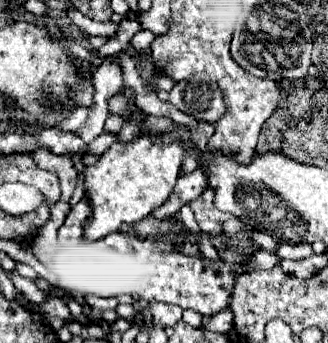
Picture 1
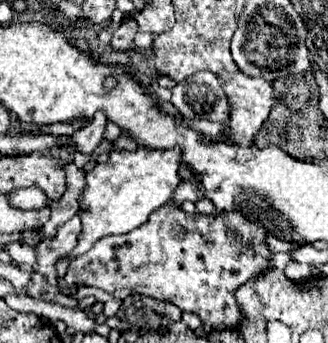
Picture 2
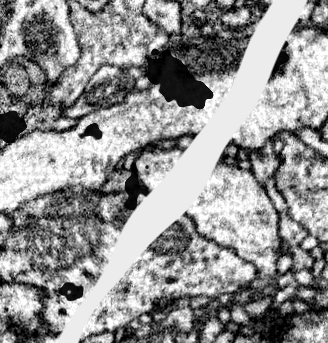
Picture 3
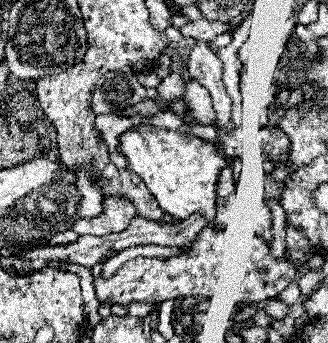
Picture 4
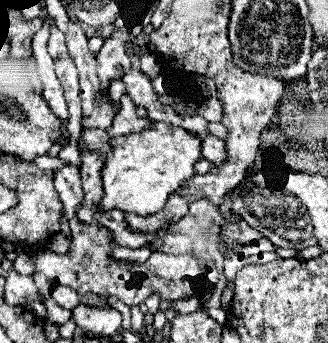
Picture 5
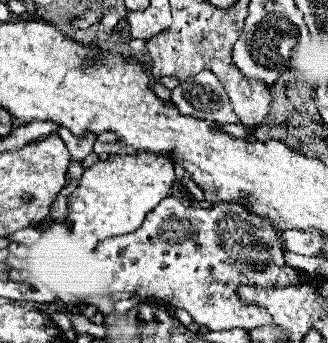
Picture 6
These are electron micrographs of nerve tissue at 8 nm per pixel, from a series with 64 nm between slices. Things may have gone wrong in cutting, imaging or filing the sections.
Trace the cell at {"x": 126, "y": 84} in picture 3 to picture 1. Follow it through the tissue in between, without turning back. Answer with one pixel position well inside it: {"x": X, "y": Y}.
{"x": 203, "y": 101}

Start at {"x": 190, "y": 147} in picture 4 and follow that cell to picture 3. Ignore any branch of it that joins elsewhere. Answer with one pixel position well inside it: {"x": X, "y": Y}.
{"x": 226, "y": 206}

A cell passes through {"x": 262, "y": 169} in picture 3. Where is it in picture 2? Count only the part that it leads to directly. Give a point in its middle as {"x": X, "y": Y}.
{"x": 88, "y": 140}

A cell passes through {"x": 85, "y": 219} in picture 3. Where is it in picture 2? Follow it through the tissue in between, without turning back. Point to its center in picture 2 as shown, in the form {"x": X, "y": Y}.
{"x": 196, "y": 261}

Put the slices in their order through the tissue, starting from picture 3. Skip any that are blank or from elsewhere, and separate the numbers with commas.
3, 6, 2, 1, 4, 5

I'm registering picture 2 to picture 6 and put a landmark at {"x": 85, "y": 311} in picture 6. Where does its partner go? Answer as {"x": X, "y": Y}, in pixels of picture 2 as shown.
{"x": 82, "y": 309}

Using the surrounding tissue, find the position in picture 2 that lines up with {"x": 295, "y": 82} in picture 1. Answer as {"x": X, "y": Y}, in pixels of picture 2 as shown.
{"x": 292, "y": 81}

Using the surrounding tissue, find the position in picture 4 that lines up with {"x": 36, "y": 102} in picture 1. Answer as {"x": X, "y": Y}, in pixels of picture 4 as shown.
{"x": 298, "y": 106}

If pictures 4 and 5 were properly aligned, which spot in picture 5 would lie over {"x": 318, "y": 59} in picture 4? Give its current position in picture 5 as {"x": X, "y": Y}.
{"x": 22, "y": 53}

